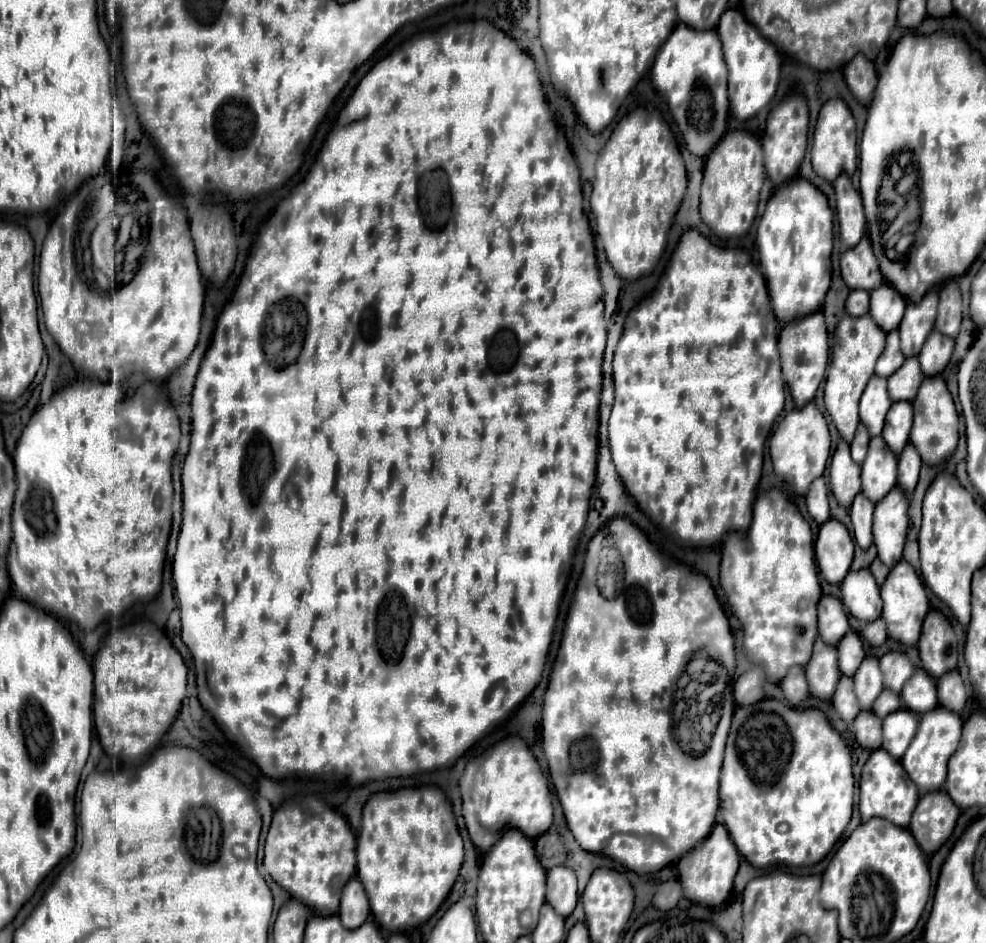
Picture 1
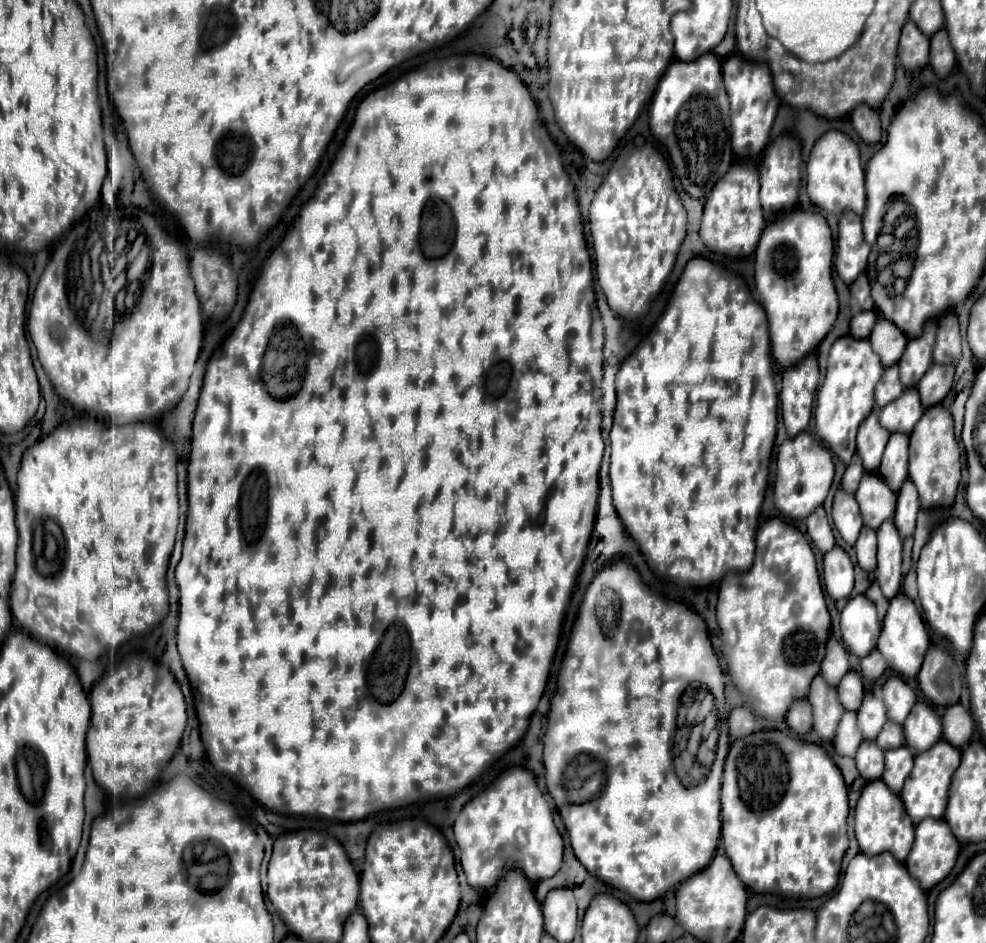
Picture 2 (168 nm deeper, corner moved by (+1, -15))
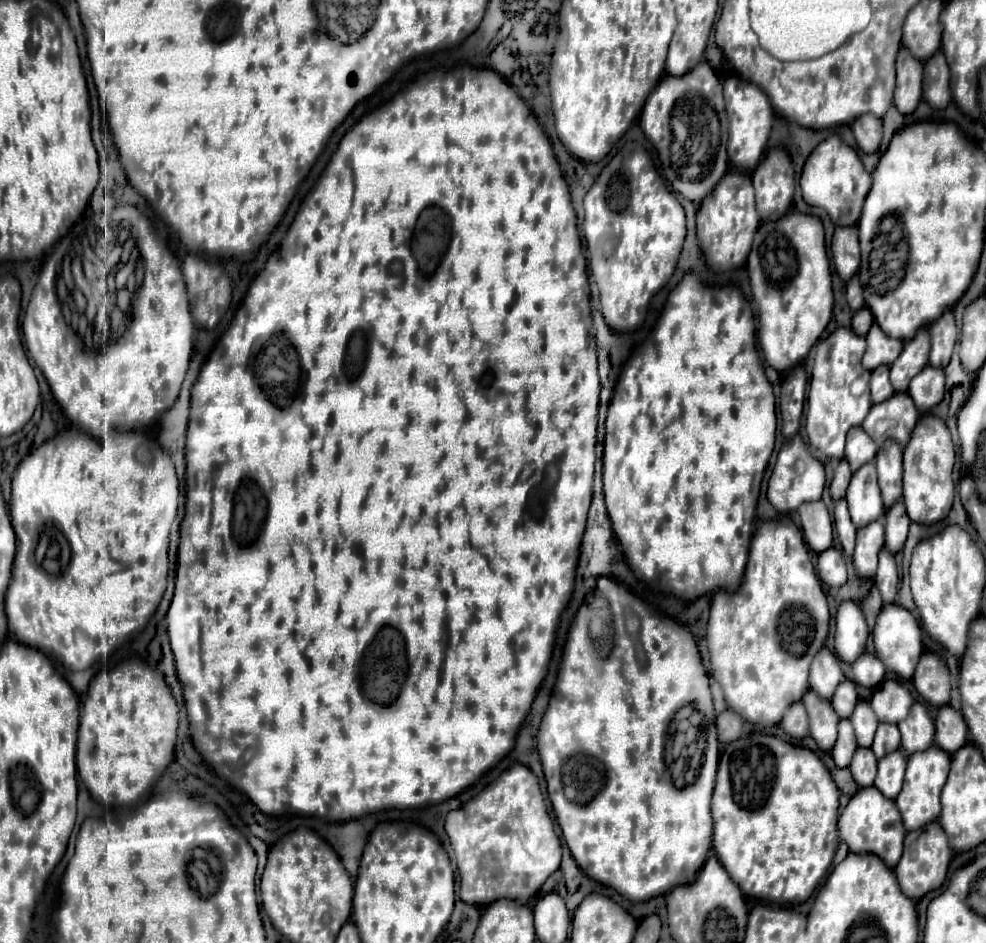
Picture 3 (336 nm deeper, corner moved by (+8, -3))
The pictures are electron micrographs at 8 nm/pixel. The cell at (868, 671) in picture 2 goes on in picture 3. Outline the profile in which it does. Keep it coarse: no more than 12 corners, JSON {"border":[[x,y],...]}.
{"border":[[865,652],[853,664],[853,680],[875,688],[885,678],[885,666]]}

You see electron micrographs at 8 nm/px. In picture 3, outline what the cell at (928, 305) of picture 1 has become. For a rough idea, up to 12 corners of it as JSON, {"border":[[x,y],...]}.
{"border":[[921,328],[905,340],[903,352],[891,364],[895,392],[929,360],[929,332]]}

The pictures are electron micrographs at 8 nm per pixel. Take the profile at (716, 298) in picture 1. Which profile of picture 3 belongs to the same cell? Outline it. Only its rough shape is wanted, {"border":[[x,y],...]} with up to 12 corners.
{"border":[[685,272],[613,390],[639,580],[747,564],[775,396],[737,286]]}

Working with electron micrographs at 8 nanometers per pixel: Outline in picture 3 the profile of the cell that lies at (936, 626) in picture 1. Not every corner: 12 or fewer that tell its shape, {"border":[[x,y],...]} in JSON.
{"border":[[923,652],[913,684],[933,706],[949,704],[951,676],[935,652]]}

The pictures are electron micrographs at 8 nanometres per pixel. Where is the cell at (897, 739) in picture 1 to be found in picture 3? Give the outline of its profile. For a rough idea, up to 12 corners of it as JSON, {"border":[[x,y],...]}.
{"border":[[901,750],[879,760],[875,788],[895,800],[905,774]]}

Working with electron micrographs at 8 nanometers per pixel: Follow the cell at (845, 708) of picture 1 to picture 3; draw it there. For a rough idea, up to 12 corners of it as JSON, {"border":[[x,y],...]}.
{"border":[[839,720],[831,750],[839,768],[849,766],[857,740],[851,720]]}

